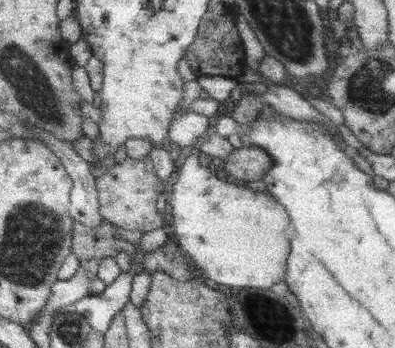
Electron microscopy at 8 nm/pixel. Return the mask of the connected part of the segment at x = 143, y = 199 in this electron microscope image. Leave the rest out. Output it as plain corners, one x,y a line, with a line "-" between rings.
128,156
123,163
111,164
104,175
98,177
102,216
108,221
128,230
142,230
147,233
160,229
166,224
164,215
160,215
158,200
164,193
166,181
158,178
151,157
136,160

